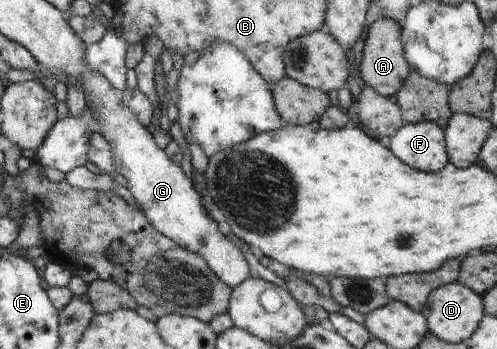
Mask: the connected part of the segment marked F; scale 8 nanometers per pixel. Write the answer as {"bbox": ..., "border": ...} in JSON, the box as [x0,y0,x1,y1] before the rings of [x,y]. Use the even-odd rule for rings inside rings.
{"bbox":[389,121,449,173],"border":[[[432,121],[405,123],[391,136],[389,149],[404,164],[425,173],[435,173],[449,163],[444,131]]]}

